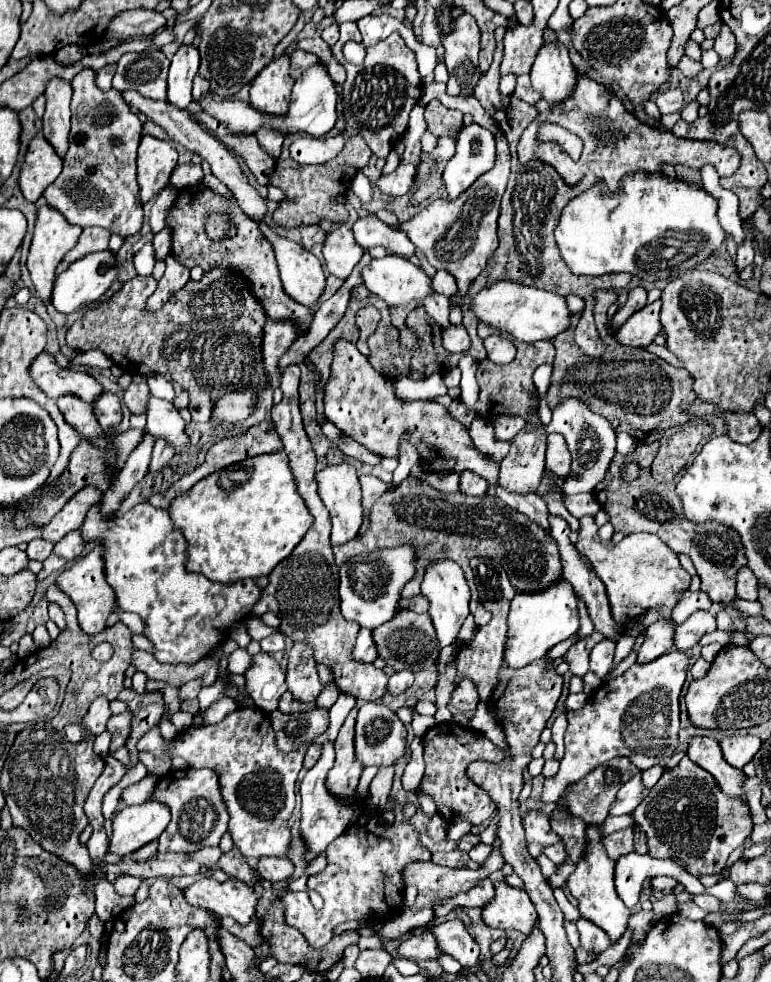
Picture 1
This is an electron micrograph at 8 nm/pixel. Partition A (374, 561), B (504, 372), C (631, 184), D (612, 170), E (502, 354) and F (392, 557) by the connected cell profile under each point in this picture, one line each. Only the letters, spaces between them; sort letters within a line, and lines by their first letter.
A F
B
C
D
E

